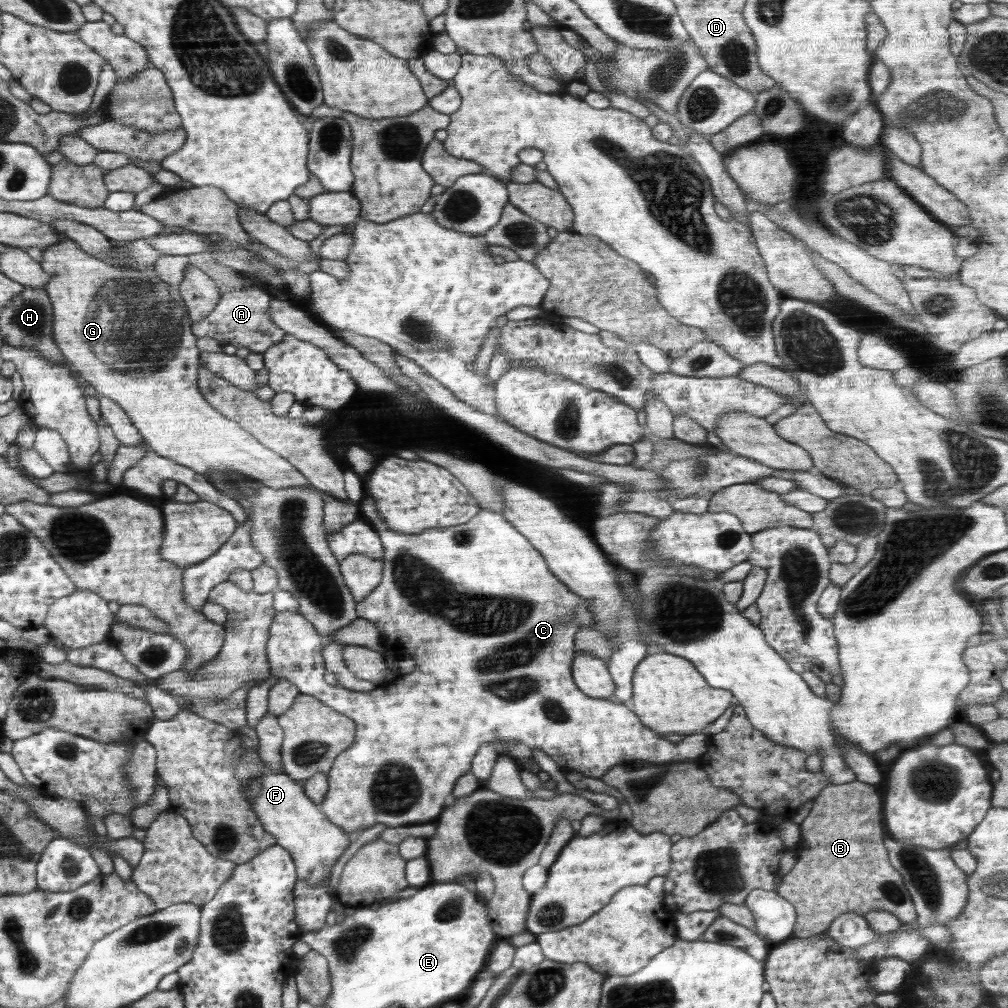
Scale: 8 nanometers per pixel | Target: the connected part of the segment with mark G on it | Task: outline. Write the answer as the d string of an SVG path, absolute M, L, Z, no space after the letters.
M60 231L55 234L59 241L43 249L42 268L51 275L51 280L43 288L52 302L56 345L68 364L98 393L114 399L123 407L152 452L199 474L239 473L243 478L256 480L262 487L274 490L298 486L312 488L310 481L288 459L258 442L239 423L226 418L206 402L196 384L197 338L191 332L192 322L177 286L160 280L154 270L109 266L85 254L78 242L68 239Z

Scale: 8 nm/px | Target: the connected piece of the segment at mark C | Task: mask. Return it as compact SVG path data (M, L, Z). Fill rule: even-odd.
M365 495L362 502L358 504L360 517L365 519L373 529L378 533L384 554L382 554L383 576L380 584L362 600L355 604L357 616L374 623L378 627L378 632L383 640L383 644L387 649L396 649L403 656L412 658L416 662L416 670L410 674L399 675L402 682L395 684L396 688L382 688L382 696L380 696L380 687L368 693L353 692L340 686L330 686L324 680L325 664L322 656L323 639L318 632L312 628L312 624L298 613L296 610L286 610L286 612L278 612L274 615L272 624L270 625L270 635L266 641L266 656L270 662L269 672L278 676L280 680L288 680L292 682L300 693L309 694L330 706L333 710L340 712L354 720L356 723L356 739L355 742L342 754L336 756L332 768L327 772L328 792L324 796L324 801L318 806L321 812L337 827L342 828L344 832L353 838L364 829L374 826L374 824L385 824L387 827L394 828L397 826L413 825L435 822L440 814L445 810L446 796L450 798L454 782L464 776L471 769L471 764L476 752L483 745L493 747L500 756L507 756L506 750L518 744L524 744L530 749L538 749L544 752L546 756L550 756L565 773L580 772L582 776L590 778L598 778L606 774L606 770L616 765L631 766L636 760L644 760L650 765L664 763L667 761L688 761L696 760L700 755L704 754L707 748L708 738L698 730L706 728L710 722L714 722L716 718L720 718L722 714L736 701L731 692L726 689L716 689L710 687L698 673L696 667L687 658L676 656L670 653L658 653L646 655L642 662L636 666L632 685L632 708L627 708L622 704L614 704L608 700L599 700L589 698L587 694L581 692L573 682L572 676L572 660L576 653L575 638L580 628L594 629L594 613L590 611L592 601L574 593L566 584L562 583L546 565L544 557L531 544L531 542L523 534L520 534L505 517L500 513L488 509L480 509L474 517L468 522L461 525L450 526L450 528L436 528L424 530L420 534L398 534L392 532L386 522L382 522L382 518L376 512L374 500L372 496ZM668 733L676 733L685 735L686 738L681 742L670 742L665 740L662 735Z

